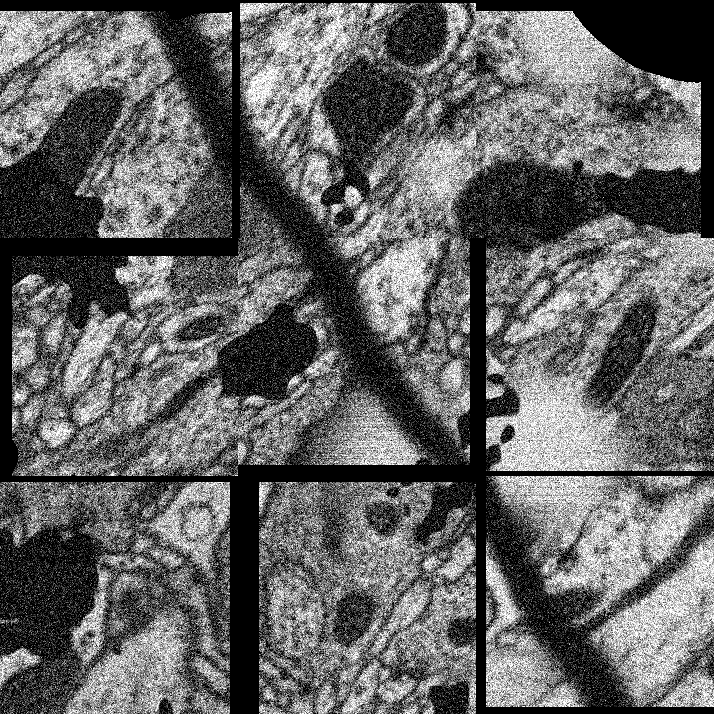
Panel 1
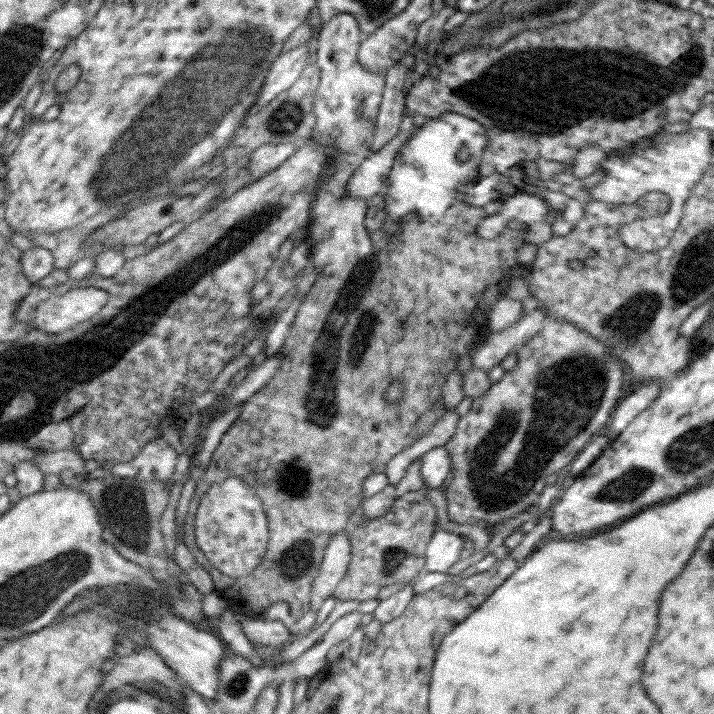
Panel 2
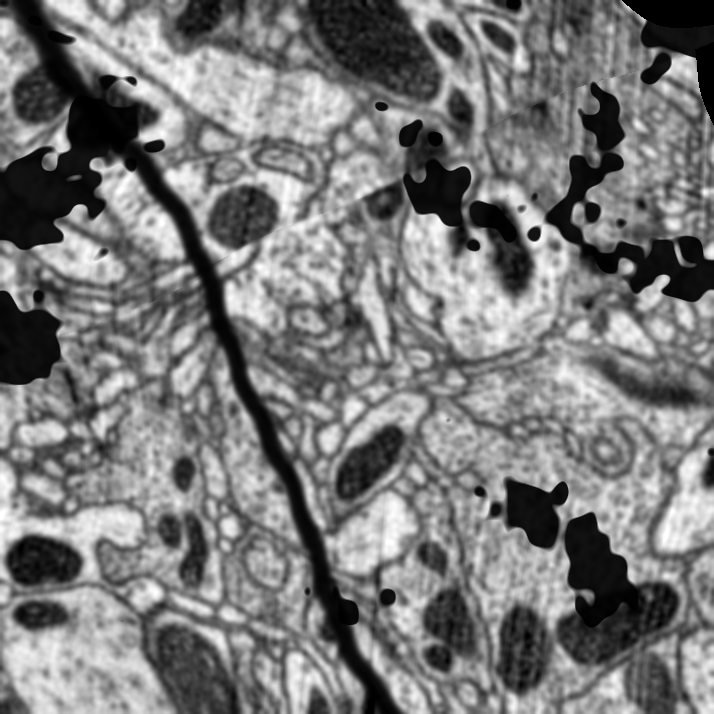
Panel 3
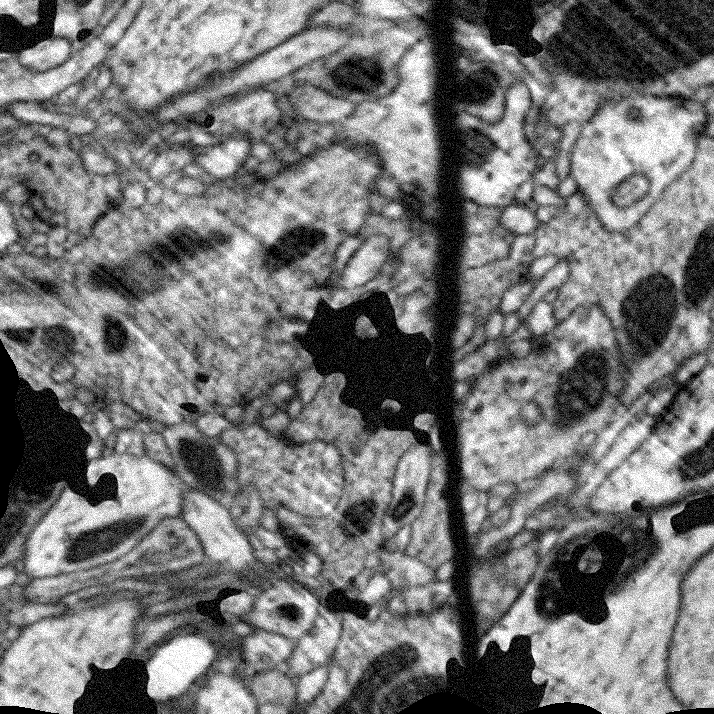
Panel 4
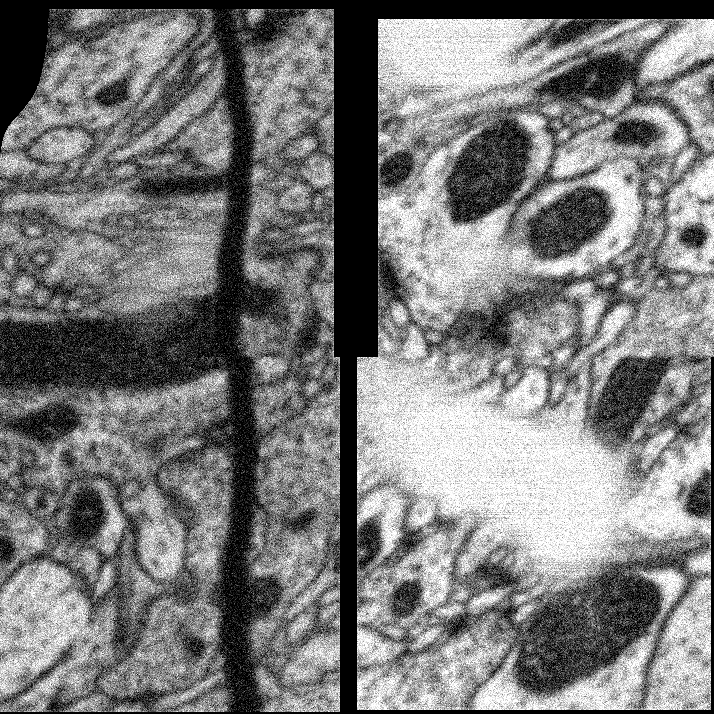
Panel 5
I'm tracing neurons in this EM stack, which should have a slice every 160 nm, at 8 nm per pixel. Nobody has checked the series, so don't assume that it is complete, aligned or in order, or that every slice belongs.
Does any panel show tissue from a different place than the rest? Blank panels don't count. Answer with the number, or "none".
none

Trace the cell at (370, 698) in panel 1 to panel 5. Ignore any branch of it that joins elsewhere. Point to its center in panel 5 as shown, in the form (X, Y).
(375, 537)

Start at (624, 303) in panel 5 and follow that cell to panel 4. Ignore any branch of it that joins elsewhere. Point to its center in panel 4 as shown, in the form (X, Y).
(558, 276)

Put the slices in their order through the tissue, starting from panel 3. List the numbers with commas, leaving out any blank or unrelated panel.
3, 5, 4, 2, 1

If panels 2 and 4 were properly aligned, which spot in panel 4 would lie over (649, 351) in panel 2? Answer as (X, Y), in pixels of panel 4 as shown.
(678, 332)

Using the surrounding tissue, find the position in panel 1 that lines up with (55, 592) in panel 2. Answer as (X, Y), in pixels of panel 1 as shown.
(51, 705)

